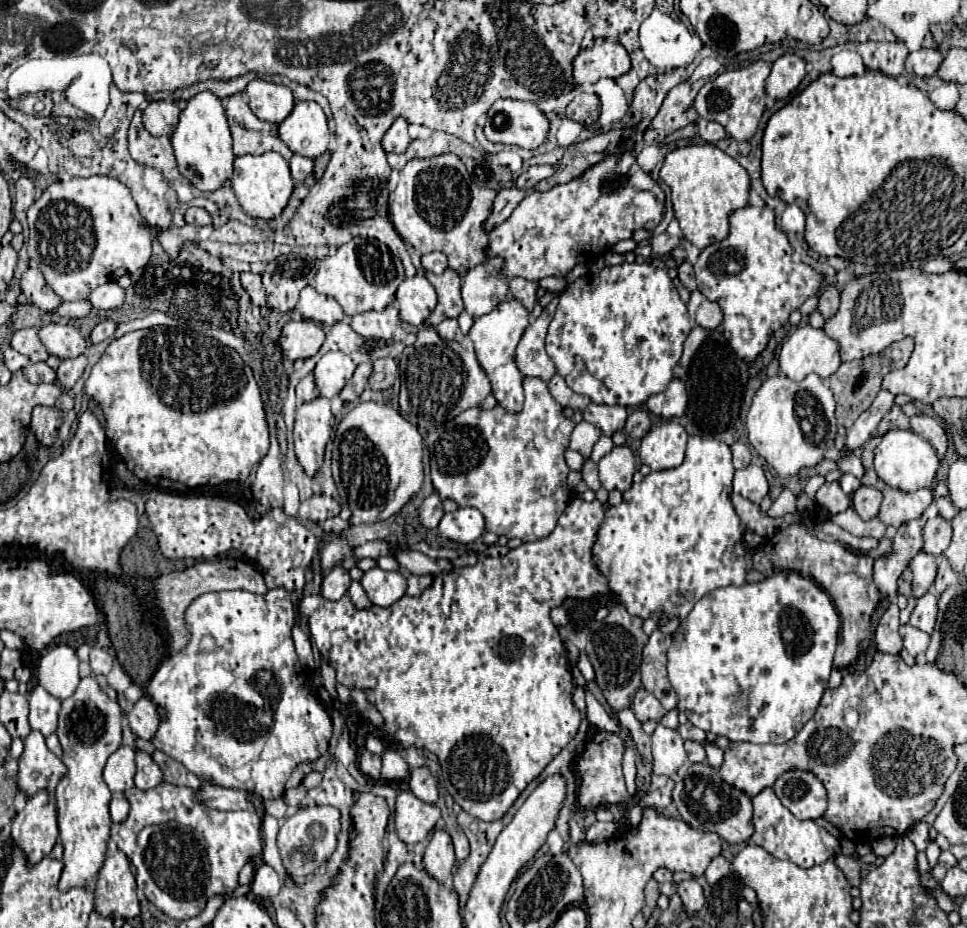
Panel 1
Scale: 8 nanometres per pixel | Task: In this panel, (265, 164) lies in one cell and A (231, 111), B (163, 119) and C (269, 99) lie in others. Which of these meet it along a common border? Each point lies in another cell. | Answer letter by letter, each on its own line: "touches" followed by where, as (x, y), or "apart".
A: touches (262, 153)
B: apart
C: apart

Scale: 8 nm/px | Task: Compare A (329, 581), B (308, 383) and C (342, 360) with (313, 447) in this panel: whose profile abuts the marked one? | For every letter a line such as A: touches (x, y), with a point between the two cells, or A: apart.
A: apart
B: touches (309, 401)
C: touches (325, 397)

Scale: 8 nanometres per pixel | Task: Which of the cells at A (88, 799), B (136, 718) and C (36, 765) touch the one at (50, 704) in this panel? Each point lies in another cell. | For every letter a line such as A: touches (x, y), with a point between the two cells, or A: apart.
A: touches (58, 715)
B: apart
C: touches (39, 732)

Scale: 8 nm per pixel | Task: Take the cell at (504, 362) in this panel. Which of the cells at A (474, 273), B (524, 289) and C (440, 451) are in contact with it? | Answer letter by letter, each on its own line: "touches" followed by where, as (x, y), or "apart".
A: touches (492, 309)
B: touches (520, 302)
C: touches (522, 403)

